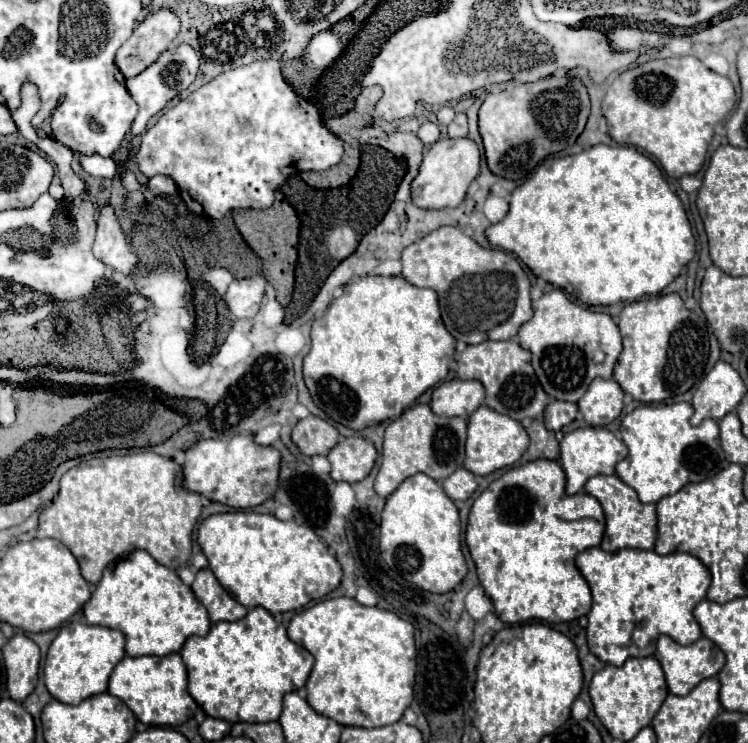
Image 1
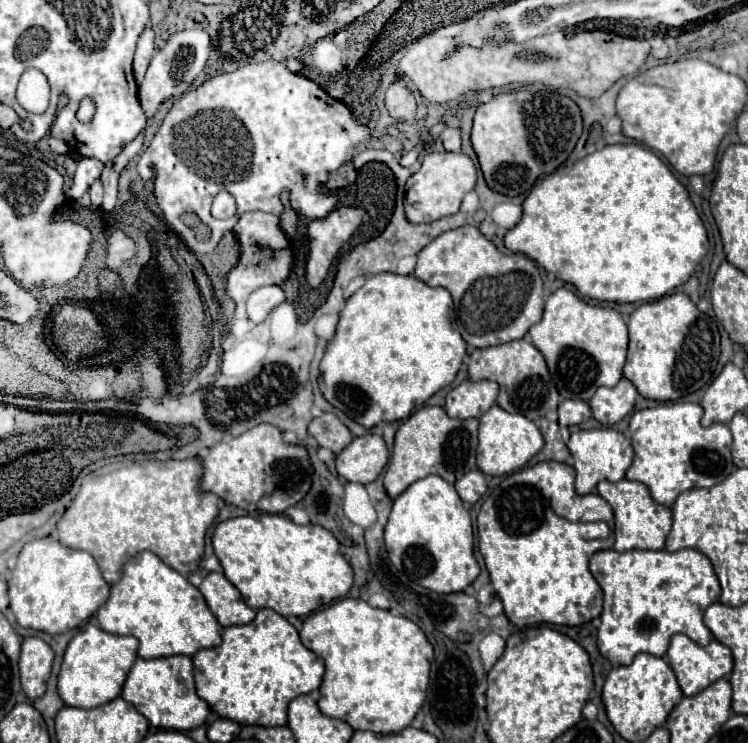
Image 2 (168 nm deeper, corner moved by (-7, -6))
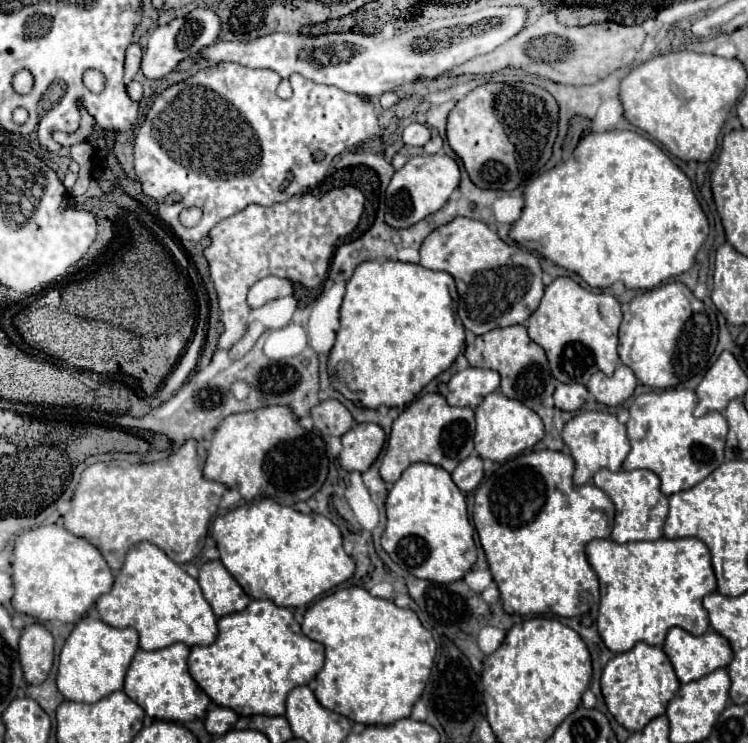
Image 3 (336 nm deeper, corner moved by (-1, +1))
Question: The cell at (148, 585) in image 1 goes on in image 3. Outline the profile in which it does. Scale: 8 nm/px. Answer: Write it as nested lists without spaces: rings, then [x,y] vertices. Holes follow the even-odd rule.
[[[147,541],[129,549],[113,589],[97,599],[97,609],[107,625],[117,629],[133,627],[145,651],[163,649],[173,643],[185,643],[189,647],[211,645],[217,639],[217,617],[205,601],[197,579],[171,561],[165,551]]]

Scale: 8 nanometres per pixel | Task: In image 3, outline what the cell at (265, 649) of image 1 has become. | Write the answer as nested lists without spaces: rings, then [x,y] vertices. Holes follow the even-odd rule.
[[[253,599],[243,611],[219,619],[219,637],[213,645],[191,647],[189,673],[217,705],[229,707],[239,715],[283,715],[289,691],[315,679],[323,667],[323,659],[325,647],[303,635],[301,625],[289,609],[277,607],[271,599]]]

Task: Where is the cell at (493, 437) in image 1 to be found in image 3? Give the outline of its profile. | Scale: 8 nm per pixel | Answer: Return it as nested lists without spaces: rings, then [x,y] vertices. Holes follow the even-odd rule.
[[[499,391],[489,393],[481,401],[481,405],[475,409],[475,415],[477,415],[475,451],[483,459],[505,461],[505,459],[509,459],[513,455],[519,455],[519,453],[527,451],[527,449],[531,449],[545,435],[543,421],[533,409],[527,409],[517,399],[505,399],[505,395],[501,395]]]

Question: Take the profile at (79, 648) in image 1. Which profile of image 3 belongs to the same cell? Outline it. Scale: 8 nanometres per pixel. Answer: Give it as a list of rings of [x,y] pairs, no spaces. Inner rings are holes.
[[[83,617],[67,637],[59,655],[59,671],[57,671],[59,691],[63,693],[65,699],[95,703],[105,695],[123,689],[125,673],[137,649],[139,637],[135,629],[131,627],[115,629],[103,623],[101,619]]]

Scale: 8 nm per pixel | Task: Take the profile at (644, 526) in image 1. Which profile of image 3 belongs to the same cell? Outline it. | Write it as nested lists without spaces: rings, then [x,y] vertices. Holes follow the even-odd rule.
[[[599,469],[593,477],[593,483],[603,489],[615,503],[615,527],[611,539],[617,543],[629,541],[655,541],[663,537],[663,525],[669,511],[669,497],[661,493],[659,477],[649,469],[635,471],[609,471]]]

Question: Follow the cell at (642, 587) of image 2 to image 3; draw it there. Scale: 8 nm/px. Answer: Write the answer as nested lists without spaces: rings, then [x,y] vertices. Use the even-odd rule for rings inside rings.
[[[661,537],[623,545],[611,539],[593,539],[587,545],[587,559],[601,583],[597,627],[611,653],[625,653],[639,641],[661,647],[671,627],[681,627],[693,635],[703,635],[709,629],[701,601],[717,589],[717,581],[709,549],[701,539]]]

